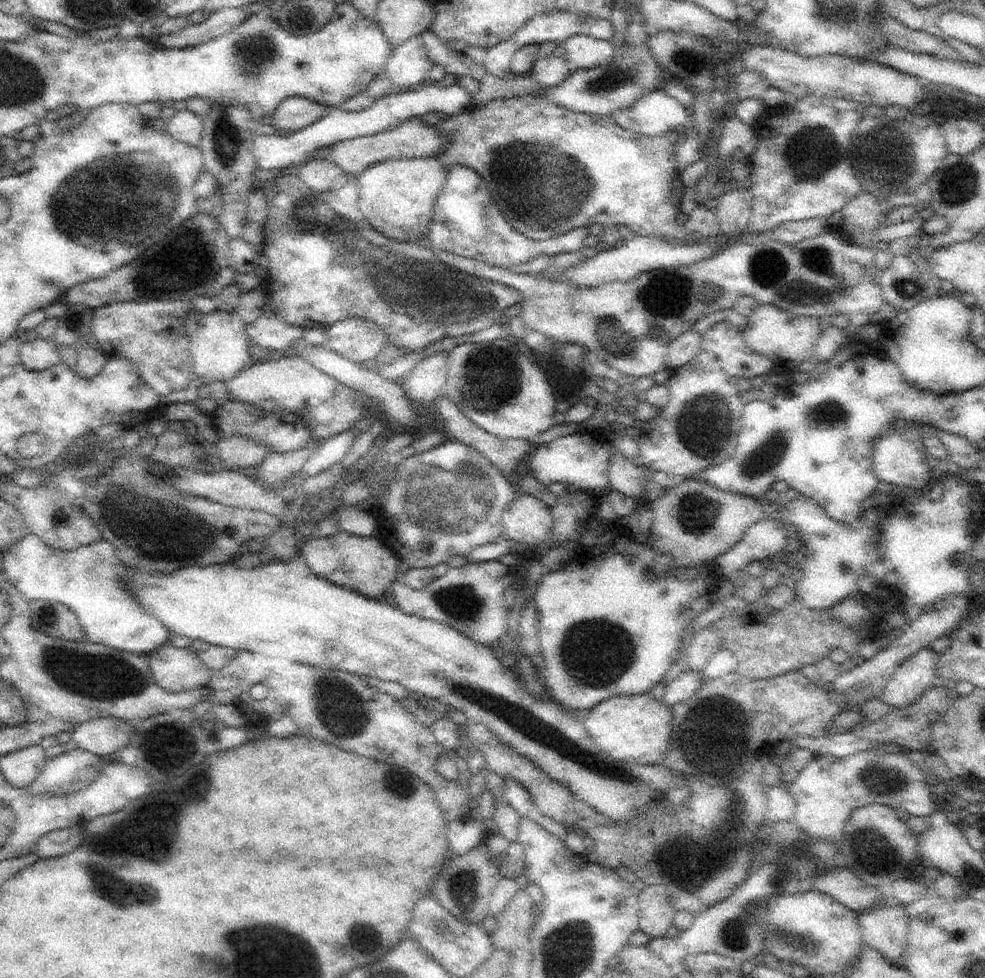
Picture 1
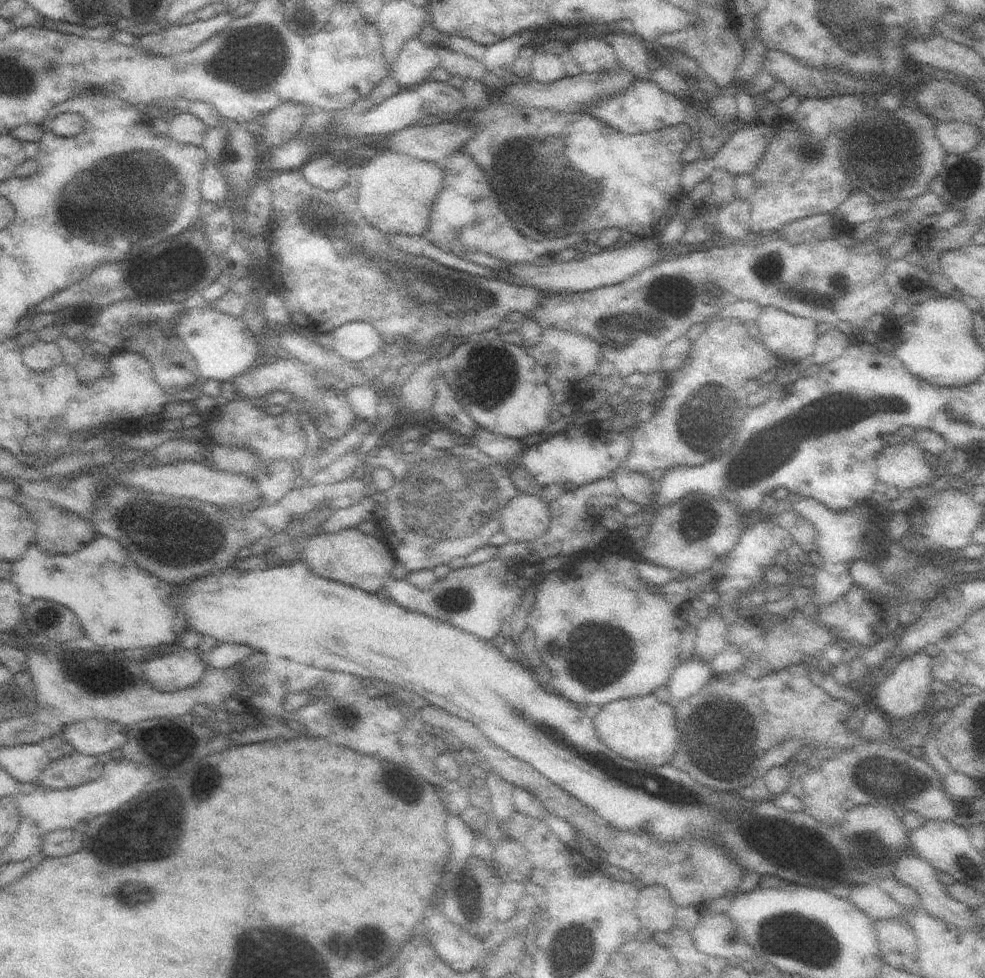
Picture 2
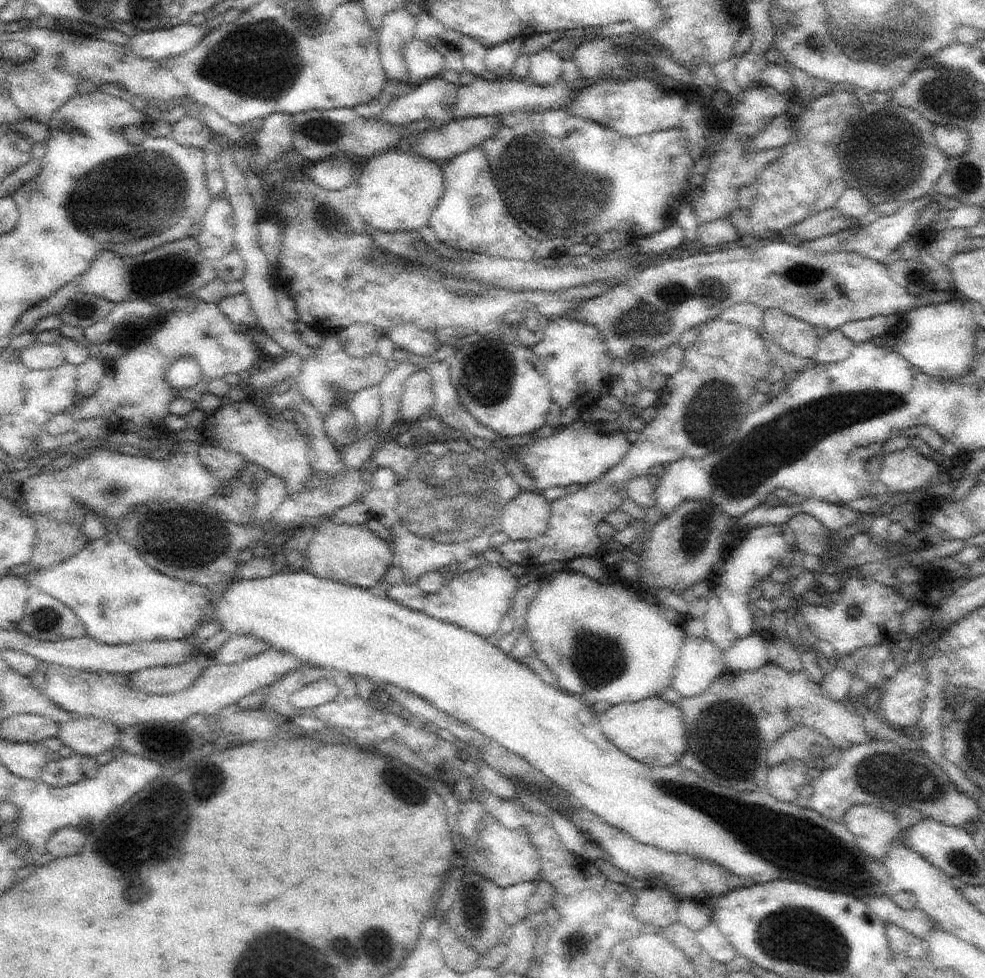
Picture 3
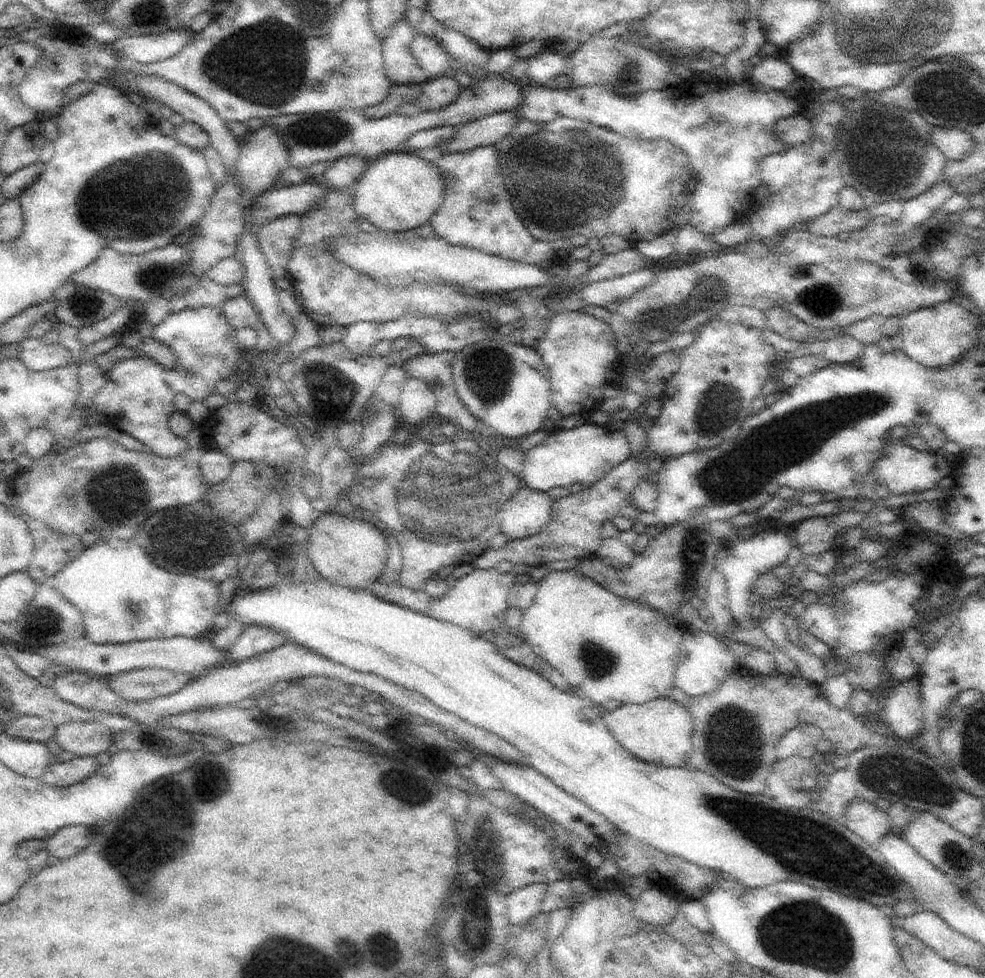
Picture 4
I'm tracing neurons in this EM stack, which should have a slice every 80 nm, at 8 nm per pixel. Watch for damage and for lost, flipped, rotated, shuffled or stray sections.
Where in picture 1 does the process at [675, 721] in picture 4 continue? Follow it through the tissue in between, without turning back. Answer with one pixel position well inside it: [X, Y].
[635, 729]

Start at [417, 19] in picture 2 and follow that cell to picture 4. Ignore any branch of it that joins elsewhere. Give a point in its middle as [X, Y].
[401, 67]

